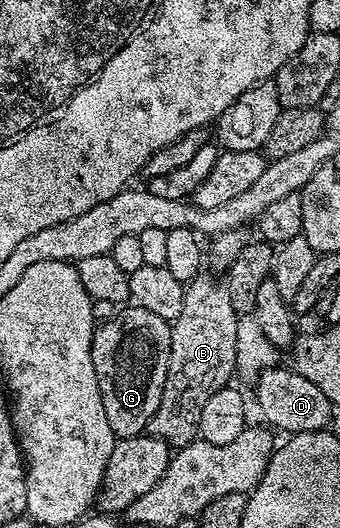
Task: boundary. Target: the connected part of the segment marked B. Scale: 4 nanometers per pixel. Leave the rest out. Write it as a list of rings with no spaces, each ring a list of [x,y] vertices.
[[[202,273],[198,277],[191,280],[189,284],[185,286],[182,311],[178,317],[171,322],[171,347],[170,347],[170,361],[167,365],[166,385],[162,389],[162,401],[158,405],[158,409],[154,413],[154,417],[148,423],[147,434],[153,435],[155,439],[161,439],[166,441],[170,447],[179,449],[190,444],[199,436],[200,418],[205,404],[209,401],[210,397],[214,395],[218,390],[227,388],[231,384],[231,377],[234,371],[238,369],[237,361],[237,333],[238,323],[240,322],[240,316],[231,304],[230,295],[227,286],[220,282],[218,283],[214,278],[208,276],[208,273]]]

